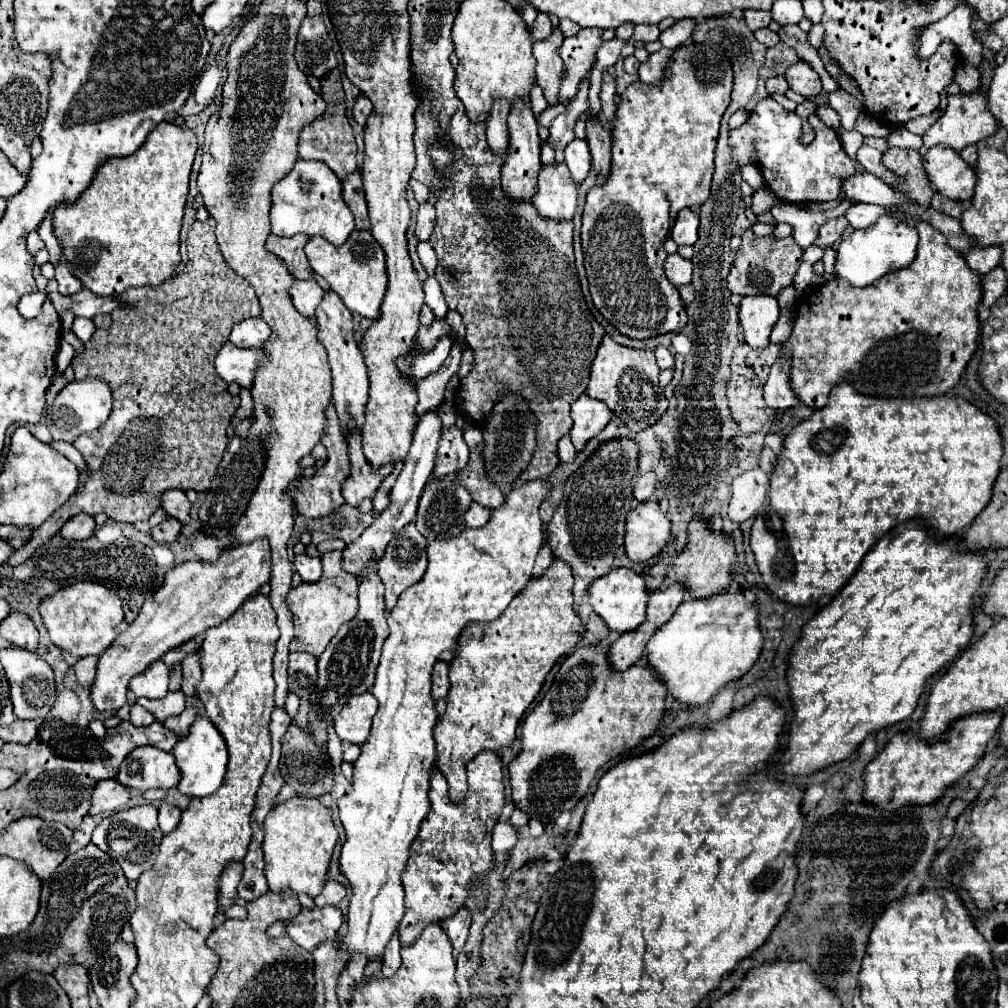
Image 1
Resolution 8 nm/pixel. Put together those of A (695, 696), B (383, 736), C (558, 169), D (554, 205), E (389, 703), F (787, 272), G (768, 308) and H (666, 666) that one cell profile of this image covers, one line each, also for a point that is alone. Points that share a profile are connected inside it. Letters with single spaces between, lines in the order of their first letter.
A H
B E
C D
F
G

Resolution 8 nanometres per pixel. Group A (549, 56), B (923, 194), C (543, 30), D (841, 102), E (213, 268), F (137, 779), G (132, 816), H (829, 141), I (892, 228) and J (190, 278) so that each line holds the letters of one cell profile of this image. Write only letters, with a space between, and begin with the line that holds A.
A
B
C
D
E J
F
G
H
I

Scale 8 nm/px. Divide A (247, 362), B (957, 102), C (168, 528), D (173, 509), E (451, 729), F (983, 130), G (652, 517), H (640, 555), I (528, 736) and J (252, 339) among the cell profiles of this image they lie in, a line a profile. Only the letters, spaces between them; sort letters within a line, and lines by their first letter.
A
B F
C
D
E
G H
I
J

